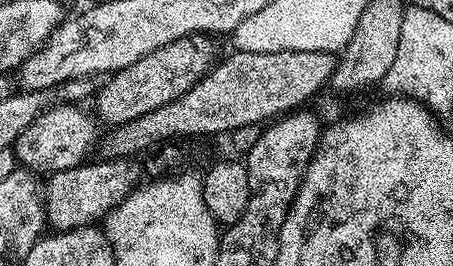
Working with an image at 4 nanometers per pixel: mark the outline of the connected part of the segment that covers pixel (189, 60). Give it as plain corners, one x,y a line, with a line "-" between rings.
208,34
188,35
179,41
171,41
171,45
163,45
147,53
147,57
135,61
135,65
127,69
112,72
104,80
105,85
96,90
96,118
112,129
127,121
135,121
135,117
143,117
143,113
151,113
151,109
159,109
161,105
174,103
179,97
183,97
200,79
209,74
218,58
217,47
209,39
212,38

